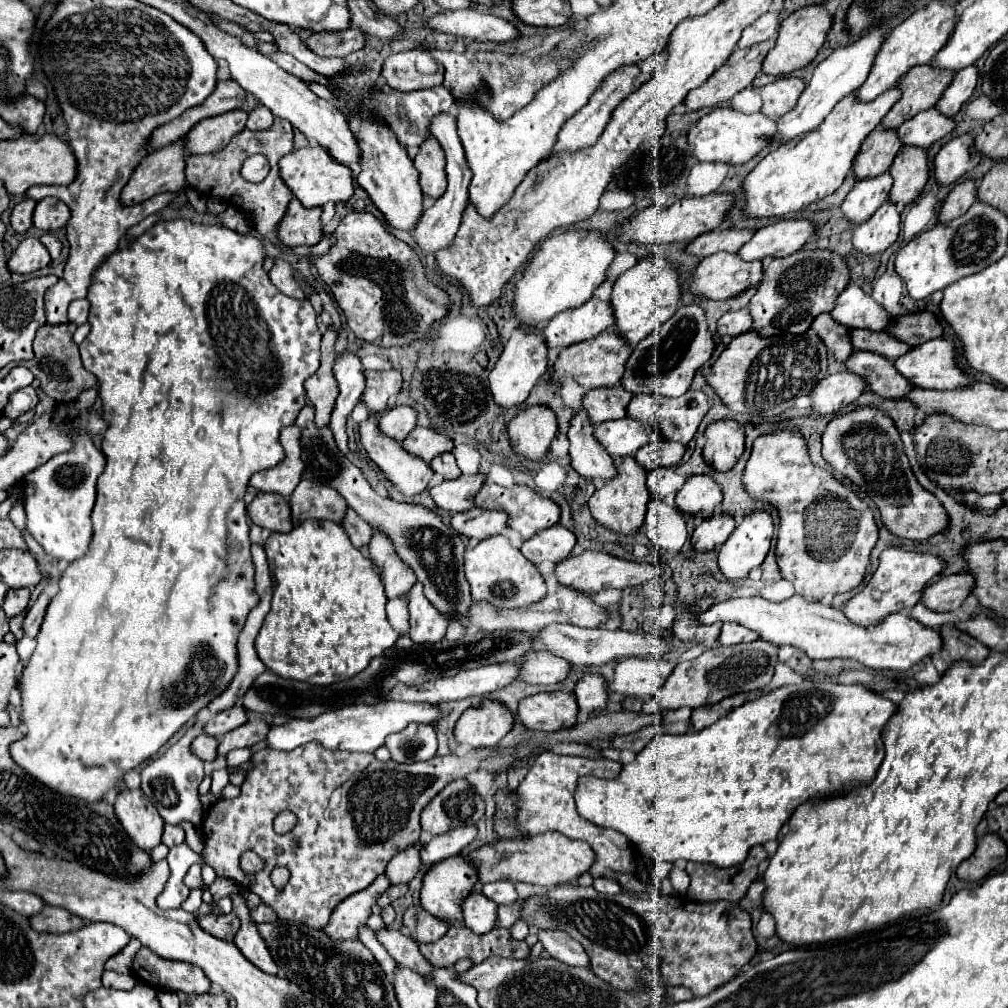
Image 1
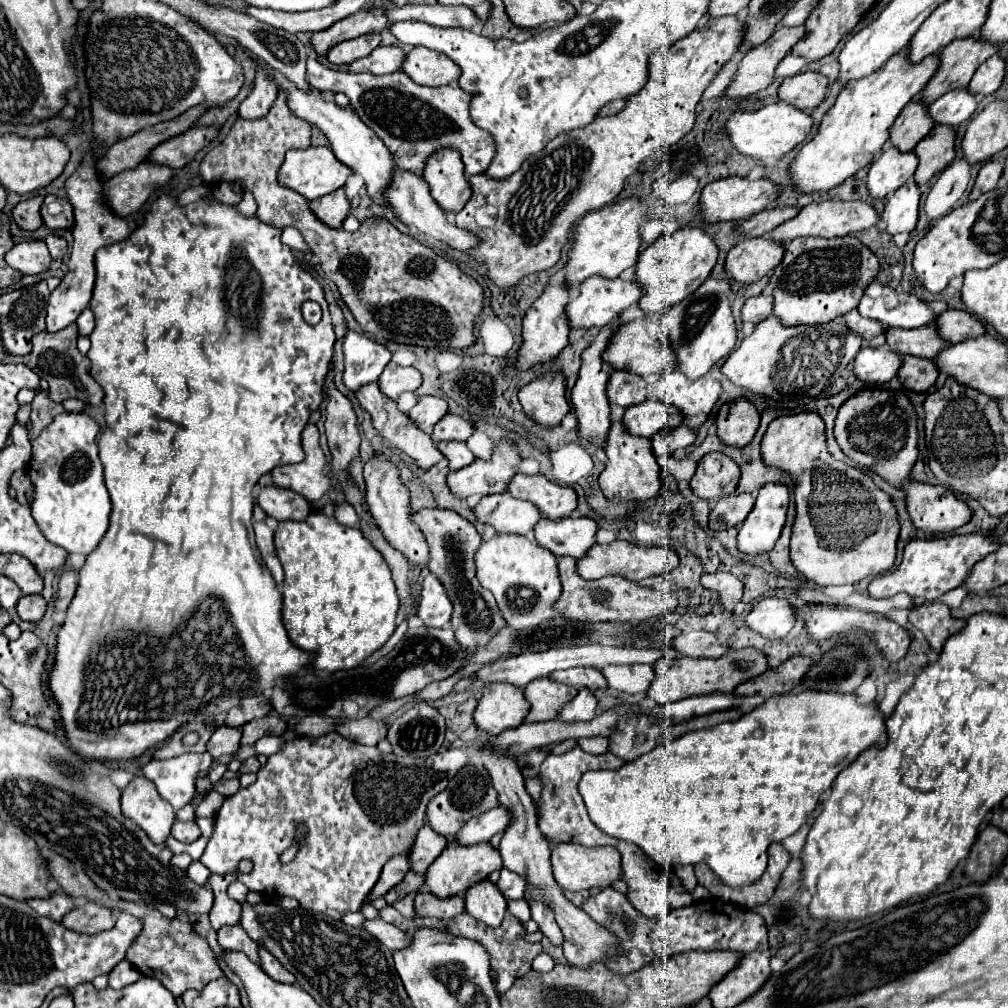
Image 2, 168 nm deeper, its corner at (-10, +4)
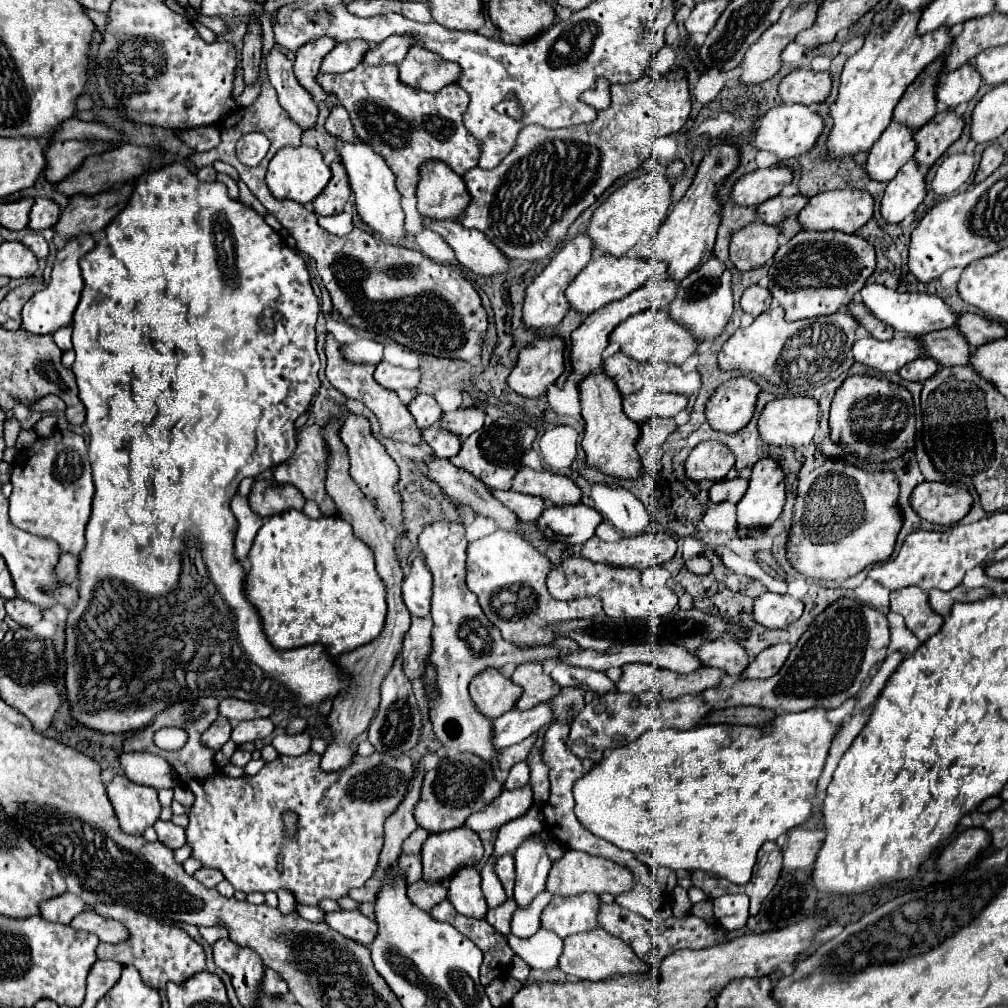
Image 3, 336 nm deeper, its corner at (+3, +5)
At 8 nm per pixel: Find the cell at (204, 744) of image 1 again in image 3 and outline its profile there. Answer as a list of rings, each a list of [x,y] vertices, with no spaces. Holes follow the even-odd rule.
[[[219,716],[213,722],[213,726],[201,736],[201,740],[205,746],[209,746],[213,750],[221,750],[221,746],[229,740],[229,736],[231,736],[231,724],[229,724],[229,720],[223,720],[223,716]]]

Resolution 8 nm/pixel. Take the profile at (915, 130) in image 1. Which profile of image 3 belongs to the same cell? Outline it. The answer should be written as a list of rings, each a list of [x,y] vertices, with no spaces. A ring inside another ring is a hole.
[[[963,64],[953,72],[945,72],[937,84],[937,100],[945,104],[945,108],[957,108],[963,102],[969,102],[979,86],[981,76],[975,72],[975,64]]]

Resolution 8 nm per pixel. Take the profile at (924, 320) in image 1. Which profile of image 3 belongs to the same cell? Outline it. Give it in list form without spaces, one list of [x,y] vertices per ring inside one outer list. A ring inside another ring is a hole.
[[[961,314],[959,330],[967,336],[967,340],[973,348],[977,348],[979,344],[1007,336],[1007,330],[997,320],[987,320],[979,314]]]

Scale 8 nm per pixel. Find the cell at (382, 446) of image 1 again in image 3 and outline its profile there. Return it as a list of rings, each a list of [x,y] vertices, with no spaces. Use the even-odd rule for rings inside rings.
[[[327,334],[327,342],[325,342],[325,354],[327,354],[327,368],[325,374],[329,378],[329,382],[343,392],[347,398],[355,398],[361,400],[371,412],[377,414],[379,424],[381,424],[381,434],[387,438],[393,438],[397,442],[411,442],[411,444],[419,444],[421,442],[421,430],[415,424],[415,418],[411,416],[407,404],[401,402],[401,398],[387,388],[381,388],[375,378],[375,364],[351,364],[349,360],[343,360],[343,352],[339,352],[341,344],[333,338],[333,334]]]

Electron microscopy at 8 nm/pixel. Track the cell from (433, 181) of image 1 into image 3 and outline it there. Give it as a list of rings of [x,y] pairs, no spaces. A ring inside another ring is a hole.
[[[427,162],[421,168],[417,186],[417,210],[425,218],[457,220],[471,202],[463,178],[459,178],[443,162]]]

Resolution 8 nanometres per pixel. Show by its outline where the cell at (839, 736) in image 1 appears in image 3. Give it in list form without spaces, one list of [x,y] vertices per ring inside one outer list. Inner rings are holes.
[[[811,708],[805,712],[797,714],[779,714],[771,726],[729,726],[729,724],[707,724],[699,726],[695,730],[659,730],[659,732],[645,732],[639,736],[635,742],[627,744],[625,748],[615,748],[607,750],[605,758],[595,764],[595,768],[583,776],[579,782],[573,786],[573,796],[575,796],[575,816],[581,820],[581,824],[593,834],[599,836],[611,844],[615,844],[621,850],[633,852],[647,868],[653,872],[661,866],[673,868],[675,871],[705,870],[713,876],[727,878],[729,882],[735,884],[747,884],[757,860],[757,850],[763,846],[767,840],[777,840],[779,834],[789,832],[791,828],[803,824],[811,816],[813,808],[813,798],[815,798],[815,786],[817,778],[821,776],[821,770],[825,766],[825,760],[829,756],[831,742],[835,734],[839,732],[839,726],[833,726],[829,720],[825,720],[825,710],[823,708]]]

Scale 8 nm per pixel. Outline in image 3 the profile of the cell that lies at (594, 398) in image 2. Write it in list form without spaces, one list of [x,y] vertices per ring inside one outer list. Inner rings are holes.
[[[663,278],[663,280],[647,280],[647,284],[643,284],[643,288],[637,288],[635,292],[631,292],[631,296],[625,296],[623,300],[617,300],[615,304],[607,304],[607,308],[599,308],[599,312],[593,312],[591,316],[587,316],[583,320],[583,324],[571,334],[571,342],[573,342],[571,360],[573,360],[573,370],[579,372],[577,382],[581,382],[595,368],[601,368],[601,364],[603,364],[601,352],[605,350],[609,334],[613,332],[613,328],[617,328],[629,316],[651,308],[655,300],[657,300],[657,310],[659,308],[667,308],[671,304],[671,300],[675,298],[677,288],[679,288],[679,284],[675,280],[667,280],[667,278]]]

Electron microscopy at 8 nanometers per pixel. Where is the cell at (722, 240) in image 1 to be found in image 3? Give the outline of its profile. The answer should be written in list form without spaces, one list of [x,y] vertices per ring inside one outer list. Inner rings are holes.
[[[775,196],[759,206],[759,220],[765,224],[781,224],[789,216],[797,216],[797,212],[809,202],[809,196]]]

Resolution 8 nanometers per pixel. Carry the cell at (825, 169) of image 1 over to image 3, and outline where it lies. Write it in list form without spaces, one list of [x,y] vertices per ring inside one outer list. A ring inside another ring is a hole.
[[[903,12],[887,30],[875,26],[865,36],[863,48],[845,62],[839,96],[831,106],[833,128],[827,140],[831,158],[867,152],[889,126],[893,108],[897,106],[905,88],[921,74],[927,64],[945,52],[945,46],[953,42],[949,28],[939,28],[939,32],[927,32],[927,36],[919,36],[919,16],[921,12]]]

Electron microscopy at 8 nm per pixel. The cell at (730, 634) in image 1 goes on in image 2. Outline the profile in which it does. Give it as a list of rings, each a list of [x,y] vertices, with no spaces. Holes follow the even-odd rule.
[[[766,597],[746,615],[746,625],[766,639],[782,639],[796,623],[790,601]]]

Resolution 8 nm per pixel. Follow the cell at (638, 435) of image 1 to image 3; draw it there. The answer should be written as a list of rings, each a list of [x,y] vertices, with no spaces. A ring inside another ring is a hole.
[[[639,390],[631,396],[623,396],[625,414],[643,424],[649,418],[671,418],[687,408],[689,396],[673,394],[673,392],[657,392],[657,390]]]

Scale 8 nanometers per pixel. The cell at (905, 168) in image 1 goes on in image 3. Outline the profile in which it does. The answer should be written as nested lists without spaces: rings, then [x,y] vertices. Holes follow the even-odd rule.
[[[943,110],[933,116],[925,126],[921,126],[915,132],[915,140],[919,144],[915,152],[915,160],[919,166],[933,166],[937,158],[943,156],[943,152],[961,136],[965,128],[963,116],[959,116],[955,110]]]

